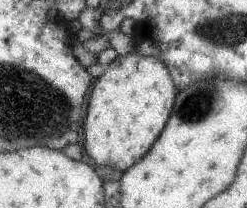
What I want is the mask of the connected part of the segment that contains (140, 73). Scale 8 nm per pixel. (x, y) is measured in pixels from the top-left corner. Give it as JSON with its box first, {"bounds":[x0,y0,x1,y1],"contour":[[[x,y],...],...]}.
{"bounds":[80,50,175,172],"contour":[[[135,50],[125,56],[116,56],[92,85],[88,111],[80,133],[88,162],[92,165],[108,165],[121,172],[136,163],[160,135],[171,114],[175,93],[175,85],[160,59],[140,55]]]}

